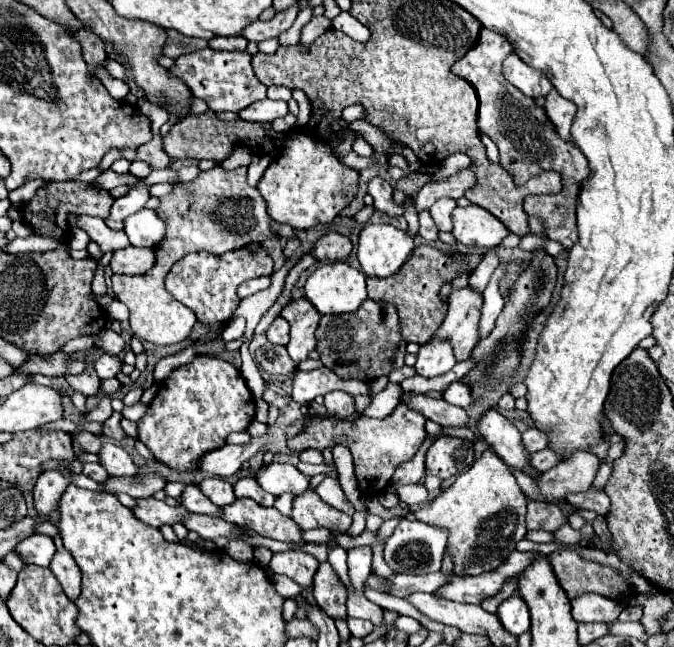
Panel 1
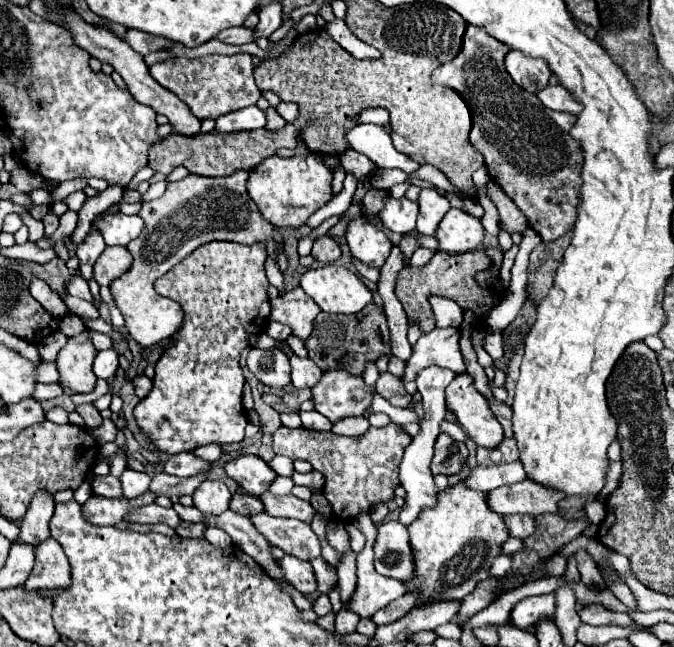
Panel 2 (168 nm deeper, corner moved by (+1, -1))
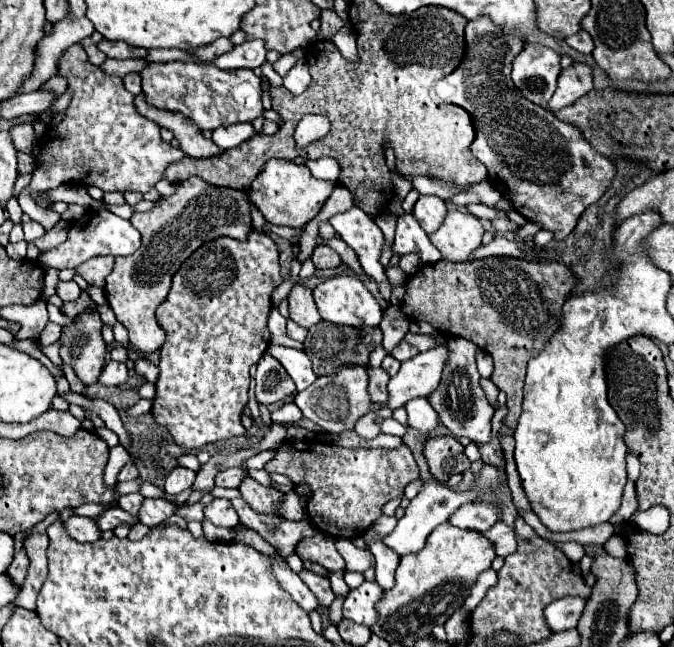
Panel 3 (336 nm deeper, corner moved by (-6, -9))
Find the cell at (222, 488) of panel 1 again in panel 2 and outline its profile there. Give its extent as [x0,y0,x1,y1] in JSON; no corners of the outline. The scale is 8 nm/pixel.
[194,479,232,515]

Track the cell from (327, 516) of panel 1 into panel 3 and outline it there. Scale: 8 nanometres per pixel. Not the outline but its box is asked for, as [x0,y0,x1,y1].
[239,475,281,513]

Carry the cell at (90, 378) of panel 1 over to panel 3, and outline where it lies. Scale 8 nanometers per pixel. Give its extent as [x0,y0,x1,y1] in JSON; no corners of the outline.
[59,309,107,387]

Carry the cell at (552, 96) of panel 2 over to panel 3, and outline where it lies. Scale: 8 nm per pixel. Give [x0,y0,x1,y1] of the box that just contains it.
[549,63,593,111]

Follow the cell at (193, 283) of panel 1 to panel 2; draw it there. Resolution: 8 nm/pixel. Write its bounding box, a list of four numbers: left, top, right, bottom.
[134,241,270,455]

